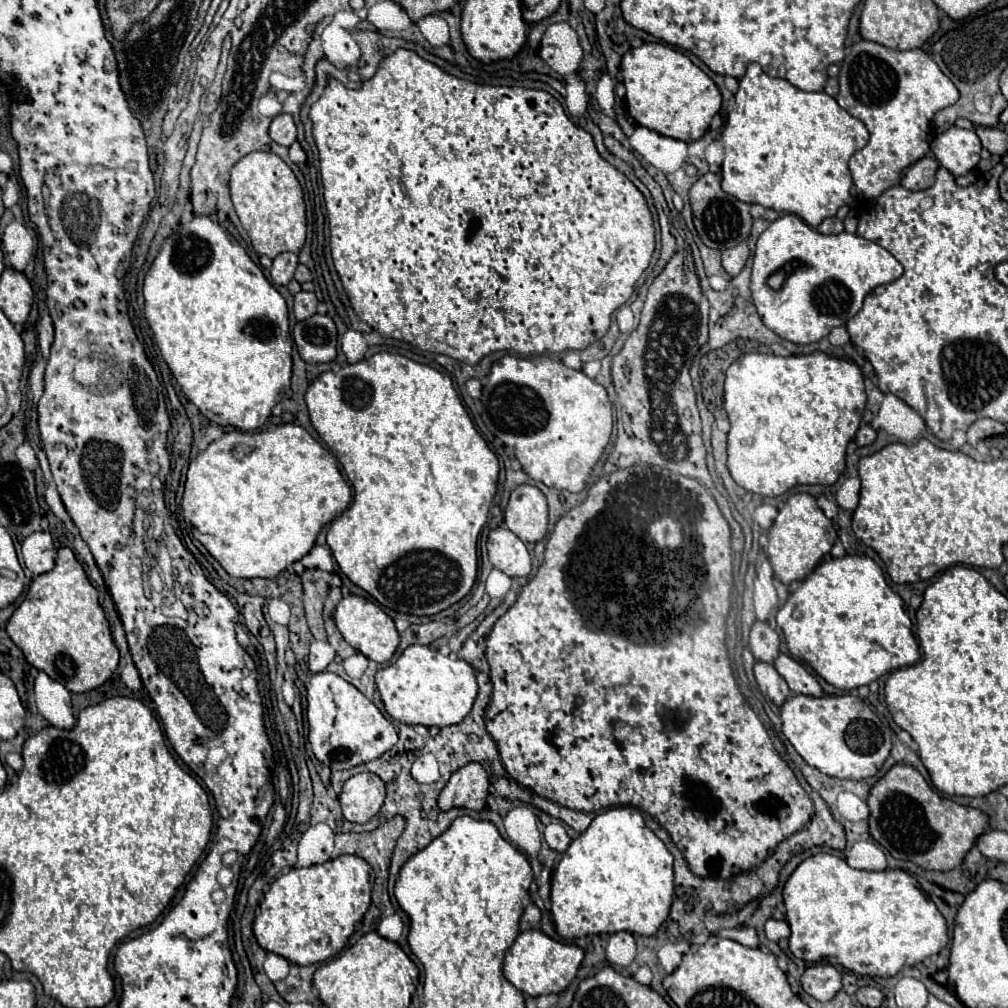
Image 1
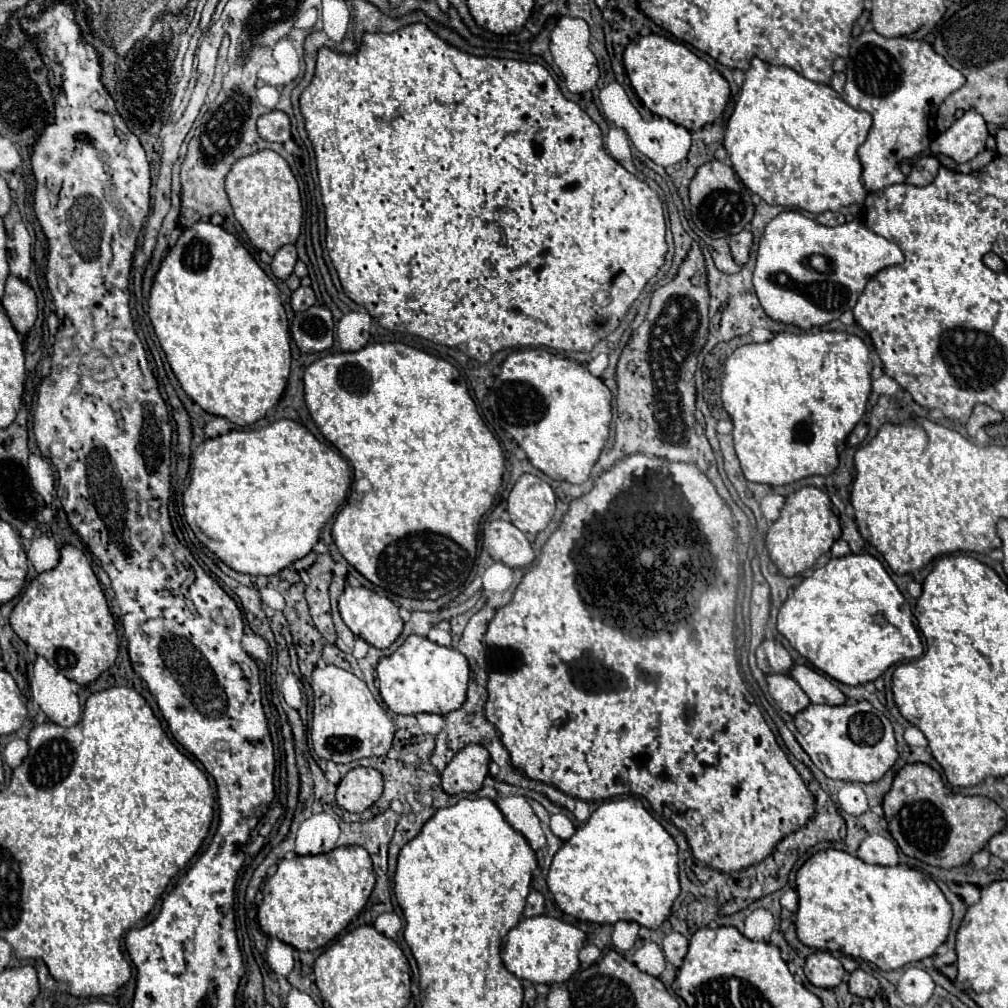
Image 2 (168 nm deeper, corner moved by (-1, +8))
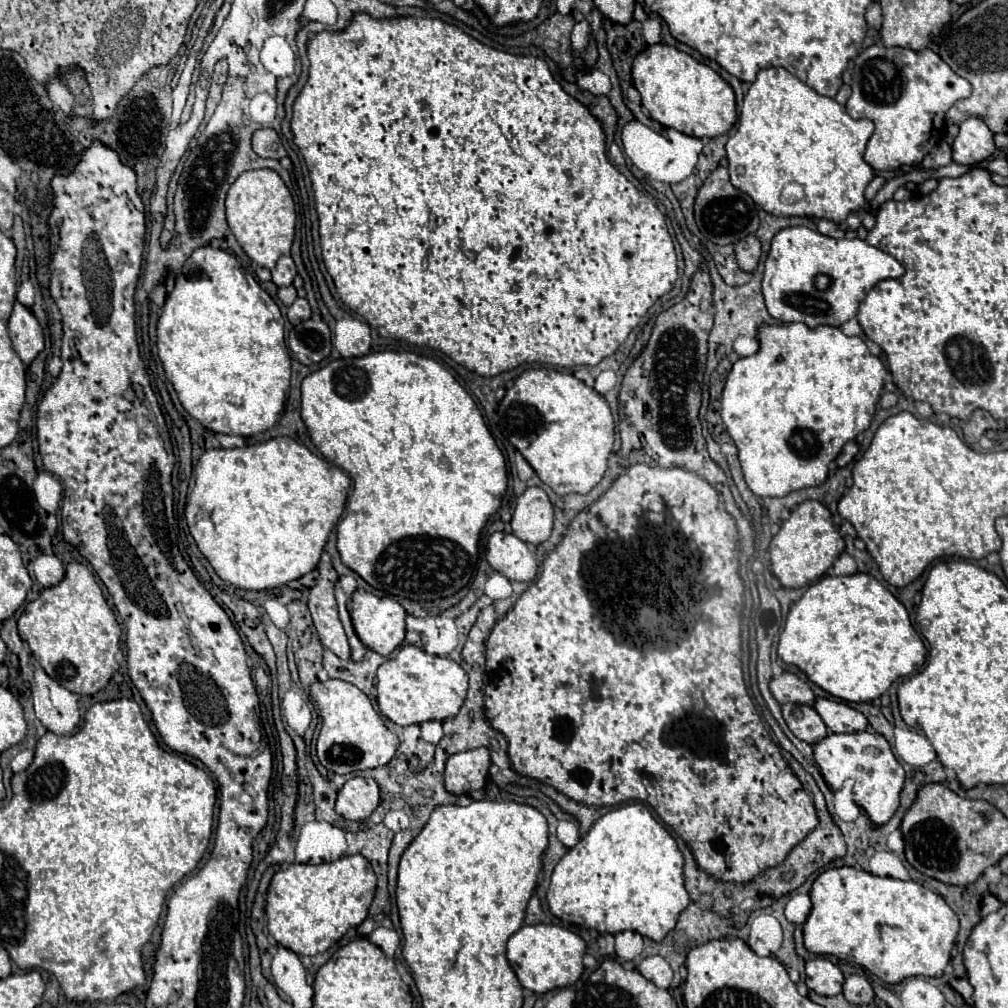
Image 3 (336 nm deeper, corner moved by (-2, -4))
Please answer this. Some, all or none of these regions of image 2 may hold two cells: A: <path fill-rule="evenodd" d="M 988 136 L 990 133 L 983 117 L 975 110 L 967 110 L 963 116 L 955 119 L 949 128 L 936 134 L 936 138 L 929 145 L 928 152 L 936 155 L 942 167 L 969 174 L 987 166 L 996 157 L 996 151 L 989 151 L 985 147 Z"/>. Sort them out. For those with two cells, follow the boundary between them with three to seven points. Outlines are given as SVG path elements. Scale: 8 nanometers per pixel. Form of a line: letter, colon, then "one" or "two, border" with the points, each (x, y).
A: two, border (985, 149), (962, 163), (957, 163), (942, 154), (936, 155)

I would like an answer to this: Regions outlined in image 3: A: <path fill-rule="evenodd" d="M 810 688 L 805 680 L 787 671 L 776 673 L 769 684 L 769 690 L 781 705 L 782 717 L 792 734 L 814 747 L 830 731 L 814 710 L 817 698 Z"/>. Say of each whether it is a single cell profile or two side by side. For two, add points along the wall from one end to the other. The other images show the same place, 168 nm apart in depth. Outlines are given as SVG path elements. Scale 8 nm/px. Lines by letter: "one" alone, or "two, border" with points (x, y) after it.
A: two, border (781, 705), (790, 702), (812, 707)

